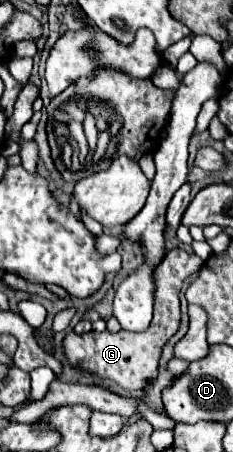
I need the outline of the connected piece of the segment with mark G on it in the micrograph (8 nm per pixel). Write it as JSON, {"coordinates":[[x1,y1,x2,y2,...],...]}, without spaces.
{"coordinates":[[184,249,168,251,168,255,164,257,164,261,158,265,158,271,156,271,158,285,154,295,154,319,150,327,142,333,130,333,120,329,118,333,88,331,84,335,76,335,74,331,70,331,64,339,66,357,82,371,102,381,112,381,126,391,146,389,146,385,150,381,156,381,158,377,158,361,162,355,162,347,180,327,180,297,178,295,180,295,182,283,188,275,192,275,200,267,202,267,202,259,196,253,188,253]]}

